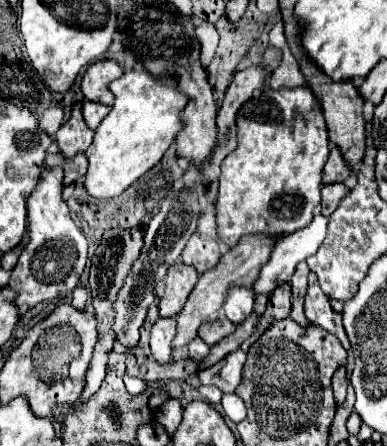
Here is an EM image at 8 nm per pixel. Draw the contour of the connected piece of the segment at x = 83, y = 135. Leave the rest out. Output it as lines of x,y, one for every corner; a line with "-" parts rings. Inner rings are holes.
78,102
72,112
70,118
60,126
60,130
56,132
56,140
58,140
58,148
64,156
72,158
78,152
84,152
90,142
94,138
94,130
90,130
82,118
82,104

